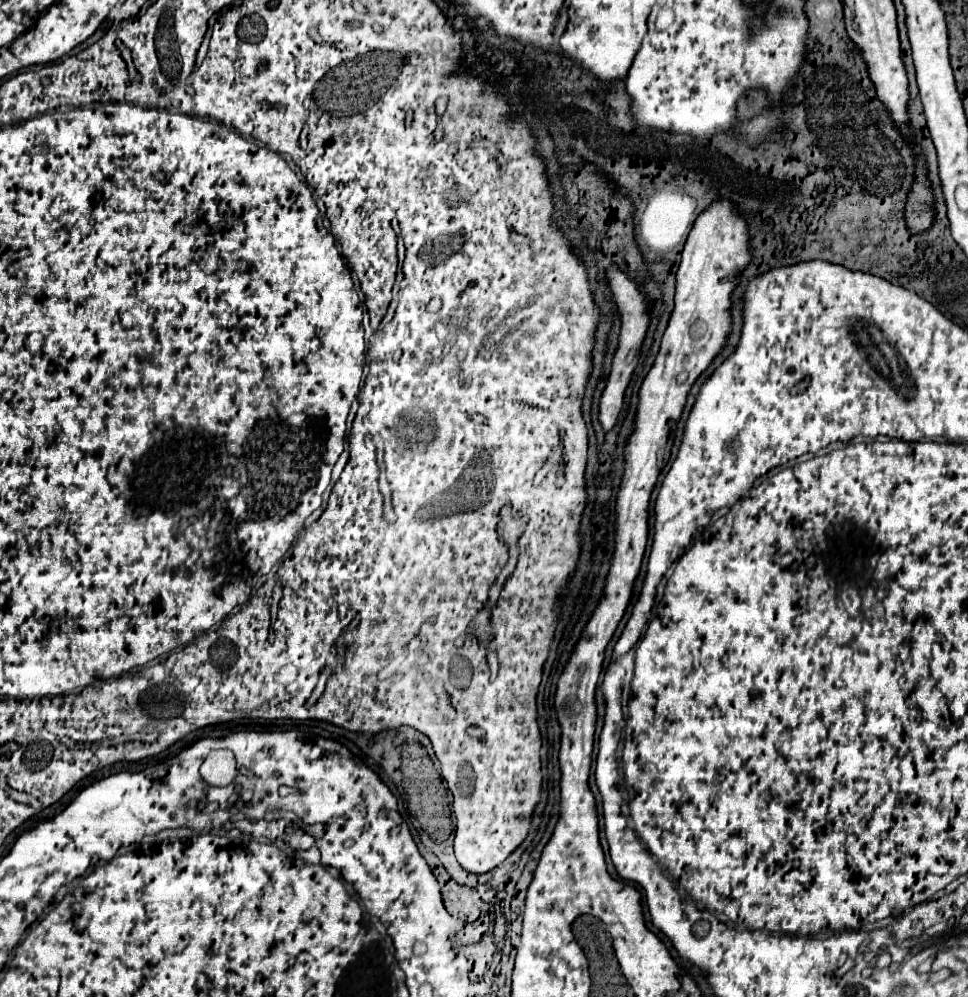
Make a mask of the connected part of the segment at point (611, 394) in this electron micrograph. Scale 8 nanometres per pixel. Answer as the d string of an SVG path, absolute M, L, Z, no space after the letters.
M616 264L608 266L606 280L608 280L610 292L612 292L612 300L614 300L614 304L618 308L618 314L620 314L618 350L612 356L612 368L610 368L610 374L608 374L608 380L606 380L606 388L604 388L604 392L600 396L600 404L598 404L598 420L600 420L604 430L610 430L616 424L616 418L618 418L620 408L622 408L626 386L628 386L630 376L632 376L632 372L634 372L634 368L638 364L638 354L640 354L640 346L642 346L642 340L644 340L650 316L648 316L648 308L646 308L648 306L646 298L640 294L638 286L632 280L628 280L628 276Z

